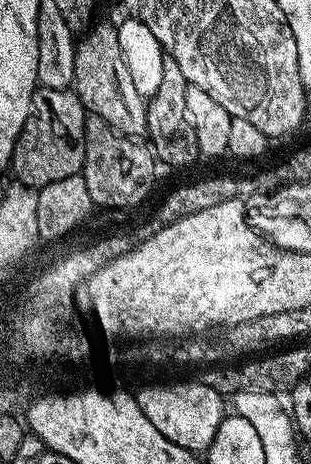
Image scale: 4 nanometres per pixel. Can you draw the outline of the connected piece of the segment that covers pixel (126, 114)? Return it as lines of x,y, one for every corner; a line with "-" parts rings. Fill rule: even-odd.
97,22
86,31
84,38
76,41
73,89
88,115
105,120
105,124
129,138
142,139
147,134
147,102
133,85
129,68
125,68
118,29
107,22

